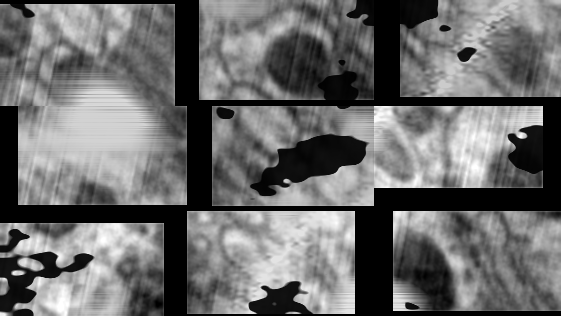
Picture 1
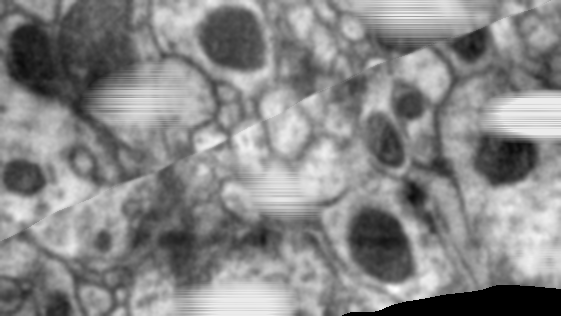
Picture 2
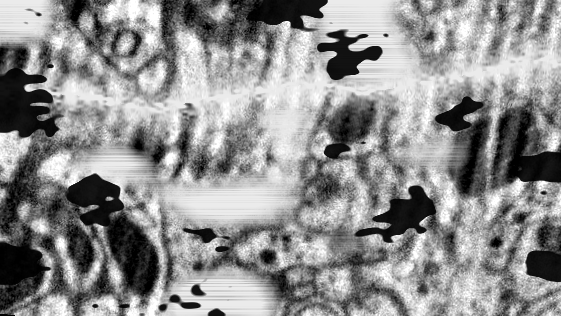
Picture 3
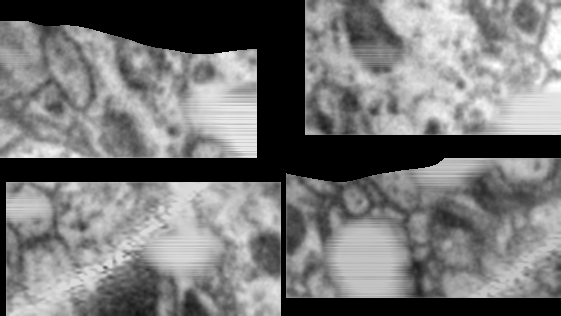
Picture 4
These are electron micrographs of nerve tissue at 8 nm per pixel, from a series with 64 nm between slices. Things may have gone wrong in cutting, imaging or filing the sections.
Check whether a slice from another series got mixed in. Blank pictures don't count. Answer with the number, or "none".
3

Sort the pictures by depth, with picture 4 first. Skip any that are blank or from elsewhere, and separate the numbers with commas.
4, 1, 2

